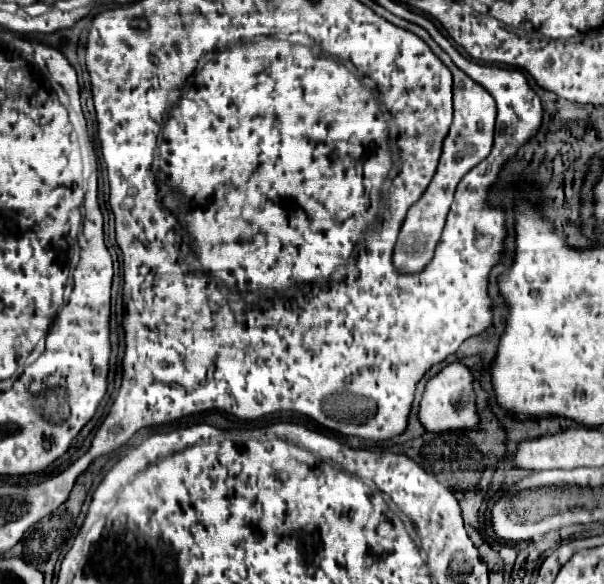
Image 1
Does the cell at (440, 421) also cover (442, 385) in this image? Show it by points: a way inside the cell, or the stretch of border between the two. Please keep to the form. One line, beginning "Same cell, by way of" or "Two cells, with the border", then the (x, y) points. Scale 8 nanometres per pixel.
Same cell, by way of (436, 406)

